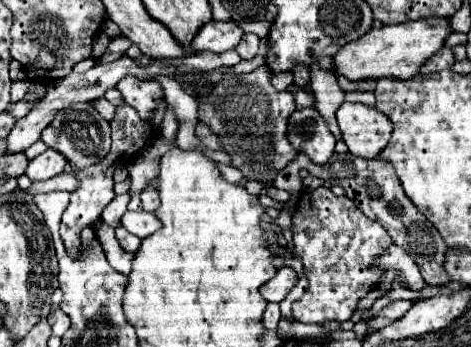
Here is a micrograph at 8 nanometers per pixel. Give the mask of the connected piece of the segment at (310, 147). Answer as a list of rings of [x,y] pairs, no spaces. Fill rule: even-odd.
[[[299,109],[289,117],[291,145],[305,153],[315,165],[325,165],[335,149],[335,137],[327,129],[327,123],[317,113],[317,109]]]

